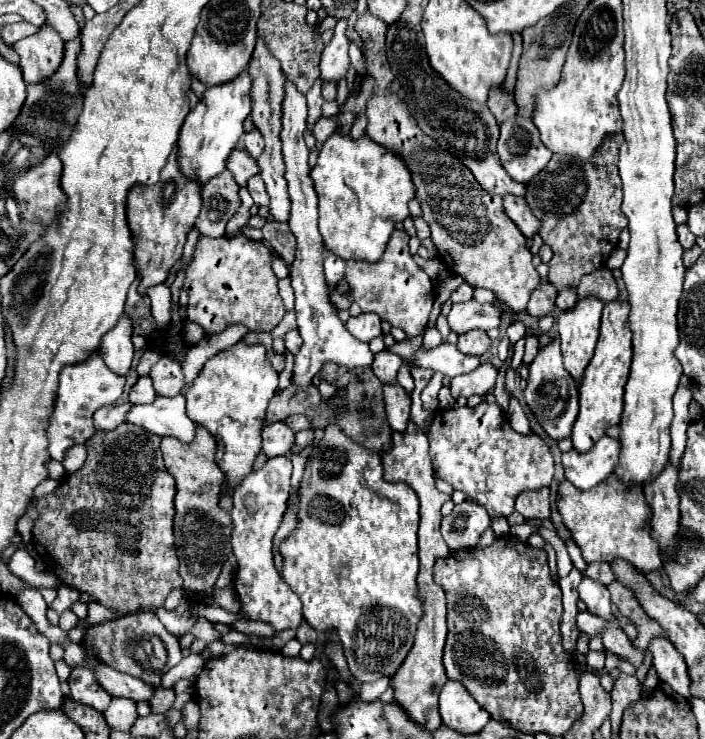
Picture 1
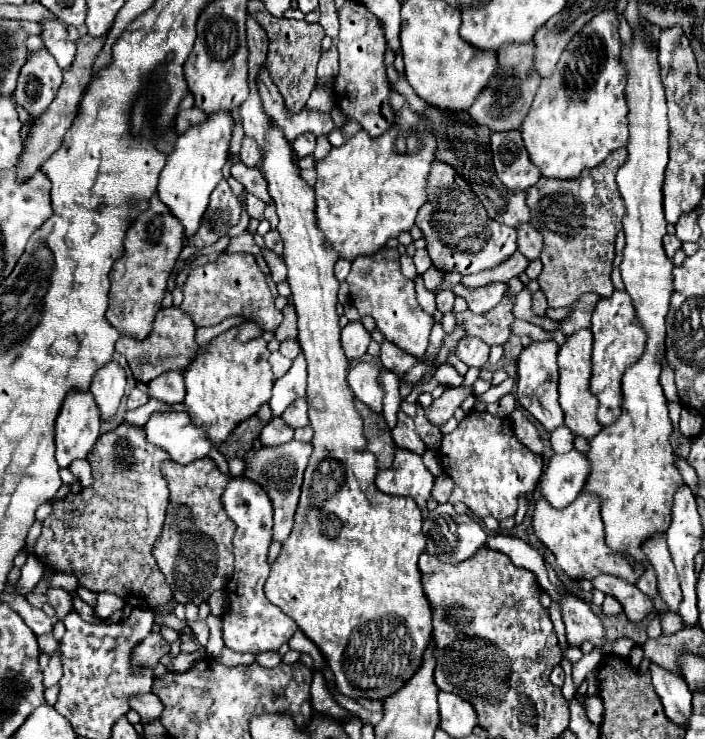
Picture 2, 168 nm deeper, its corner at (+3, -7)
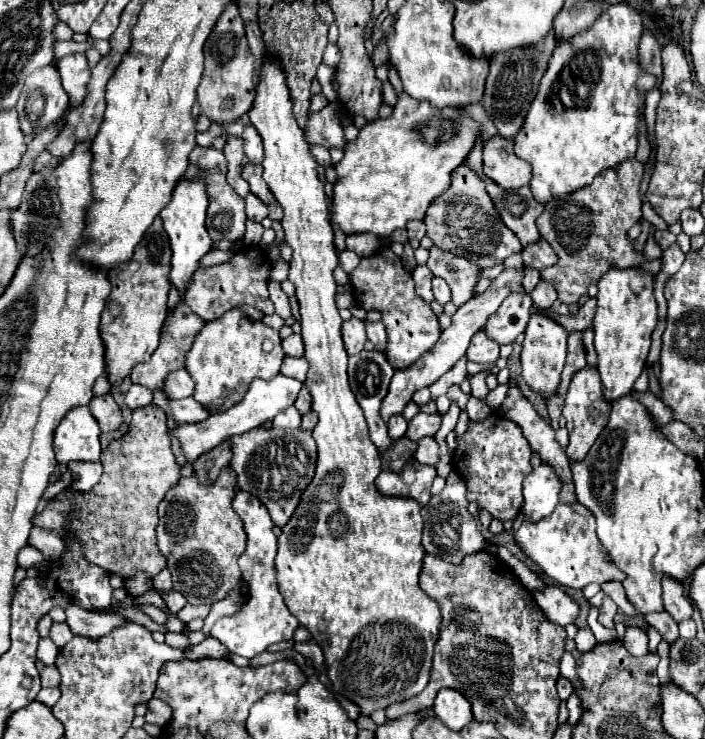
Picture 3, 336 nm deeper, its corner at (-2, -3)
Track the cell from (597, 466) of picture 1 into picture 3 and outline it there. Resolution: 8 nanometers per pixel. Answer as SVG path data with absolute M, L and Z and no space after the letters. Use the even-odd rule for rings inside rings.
M542 462L526 476L522 512L534 520L550 516L558 504L562 486L564 482L556 474L556 468L548 462Z

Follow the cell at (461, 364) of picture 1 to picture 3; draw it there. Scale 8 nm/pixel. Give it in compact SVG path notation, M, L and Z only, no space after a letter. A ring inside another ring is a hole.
M368 322L366 332L368 332L368 340L376 346L376 350L384 352L386 344L388 344L388 336L386 336L386 330L384 330L382 322Z

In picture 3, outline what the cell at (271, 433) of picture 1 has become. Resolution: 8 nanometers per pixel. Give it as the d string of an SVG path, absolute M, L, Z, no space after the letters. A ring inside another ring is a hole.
M294 406L282 410L274 420L272 420L274 428L288 428L288 430L294 430L294 428L300 428L300 414Z

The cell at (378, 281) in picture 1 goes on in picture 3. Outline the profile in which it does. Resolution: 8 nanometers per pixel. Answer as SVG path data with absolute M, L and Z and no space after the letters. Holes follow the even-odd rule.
M382 248L376 254L362 258L360 264L350 272L350 282L354 288L354 298L364 310L378 310L388 332L386 358L394 368L406 368L414 364L424 352L428 352L440 338L438 318L432 308L414 292L414 280L406 272L402 258L392 250Z

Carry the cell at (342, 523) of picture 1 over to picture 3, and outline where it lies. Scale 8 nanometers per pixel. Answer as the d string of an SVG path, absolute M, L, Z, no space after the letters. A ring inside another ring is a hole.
M270 60L260 70L256 100L248 114L264 140L264 180L278 204L284 208L282 228L286 242L294 250L288 280L296 286L306 348L304 356L310 362L304 386L310 390L312 410L318 414L318 424L312 430L318 444L316 474L304 490L294 516L282 528L278 538L278 590L284 596L288 610L322 646L334 692L356 702L362 708L362 714L372 714L392 702L420 694L430 678L432 650L438 640L442 616L438 604L418 586L422 558L426 552L422 546L422 506L412 498L384 496L374 484L382 470L382 460L378 448L368 436L366 418L348 384L348 352L344 350L340 330L342 318L336 308L338 284L334 280L334 268L338 266L338 252L334 246L334 230L328 220L328 198L322 180L318 178L318 164L308 150L308 142L304 140L304 132L292 116L290 92L282 78L282 70L278 70L278 66Z

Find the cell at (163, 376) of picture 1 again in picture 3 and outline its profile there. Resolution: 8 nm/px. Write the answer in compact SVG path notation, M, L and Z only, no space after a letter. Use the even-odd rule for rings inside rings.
M186 368L182 370L174 370L168 374L166 384L164 384L164 392L168 398L188 398L194 392L194 382L190 378L190 374L186 372Z

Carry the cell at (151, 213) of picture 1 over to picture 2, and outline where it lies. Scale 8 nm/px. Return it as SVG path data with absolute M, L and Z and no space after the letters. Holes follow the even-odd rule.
M153 196L149 208L127 230L123 244L125 252L113 264L113 270L109 274L111 290L105 318L109 320L109 324L113 324L113 328L121 336L129 336L133 340L145 340L145 336L149 336L151 332L155 314L161 308L169 272L177 262L179 252L183 250L183 226L179 224L177 218L169 214L169 208L165 208L165 204L157 196ZM115 306L119 308L119 314L115 314Z

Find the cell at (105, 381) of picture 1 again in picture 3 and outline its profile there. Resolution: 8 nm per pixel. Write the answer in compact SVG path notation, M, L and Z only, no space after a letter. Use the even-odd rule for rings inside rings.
M88 406L72 408L54 434L54 452L60 464L72 460L96 462L100 458L100 428Z

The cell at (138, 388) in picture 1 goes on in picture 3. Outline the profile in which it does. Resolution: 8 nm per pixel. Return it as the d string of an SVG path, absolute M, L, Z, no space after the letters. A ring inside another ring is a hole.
M132 384L132 388L126 394L126 406L130 410L136 410L140 406L148 406L150 402L152 402L152 390L138 386L138 384Z

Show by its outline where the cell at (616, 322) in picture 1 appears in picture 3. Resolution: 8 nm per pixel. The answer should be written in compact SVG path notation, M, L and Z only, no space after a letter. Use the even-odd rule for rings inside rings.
M636 268L628 270L608 270L606 276L598 280L598 308L594 316L594 344L598 352L598 372L602 378L604 398L614 402L632 392L636 378L642 374L648 350L650 350L650 334L658 324L656 318L656 300L652 292L652 274L640 274ZM632 276L642 278L642 290L634 292L630 286Z

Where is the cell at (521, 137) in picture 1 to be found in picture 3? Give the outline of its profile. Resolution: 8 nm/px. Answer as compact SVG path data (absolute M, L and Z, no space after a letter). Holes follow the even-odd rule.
M500 134L484 144L484 172L508 190L528 186L532 178L532 166L514 154L514 140L502 138Z

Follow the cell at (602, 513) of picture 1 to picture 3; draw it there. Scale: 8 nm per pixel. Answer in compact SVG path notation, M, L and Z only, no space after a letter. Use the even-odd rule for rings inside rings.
M580 502L558 504L552 516L542 520L524 520L514 534L516 544L540 566L554 582L568 588L584 588L590 582L602 584L608 580L624 580L622 570L610 570L610 558L596 536L596 518Z

